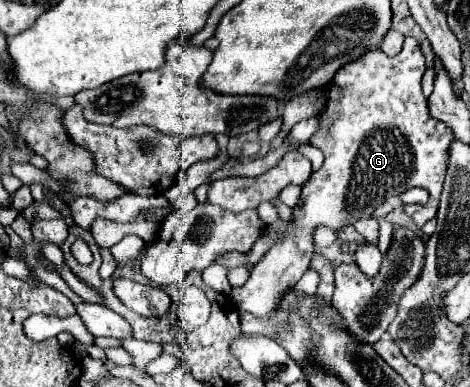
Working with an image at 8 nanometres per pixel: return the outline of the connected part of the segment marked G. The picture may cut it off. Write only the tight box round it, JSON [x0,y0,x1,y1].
[230,36,452,318]

